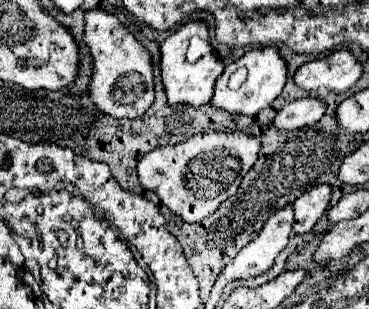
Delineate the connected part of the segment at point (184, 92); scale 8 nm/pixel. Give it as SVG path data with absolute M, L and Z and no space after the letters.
M189 20L161 44L161 76L163 76L163 86L167 92L167 102L171 106L179 102L187 102L191 106L203 106L205 102L211 100L215 80L225 70L225 64L219 60L219 56L203 56L197 64L189 64L185 60L185 52L193 36L201 36L204 40L209 39L209 28L203 20Z

